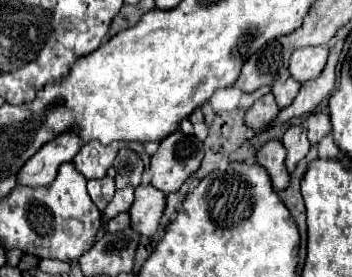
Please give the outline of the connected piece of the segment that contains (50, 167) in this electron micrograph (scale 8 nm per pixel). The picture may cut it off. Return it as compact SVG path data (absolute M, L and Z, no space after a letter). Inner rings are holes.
M67 131L57 139L45 143L39 149L39 153L33 155L31 161L23 165L23 169L17 175L17 185L25 187L51 185L59 165L71 161L79 149L81 149L81 139L75 131Z

